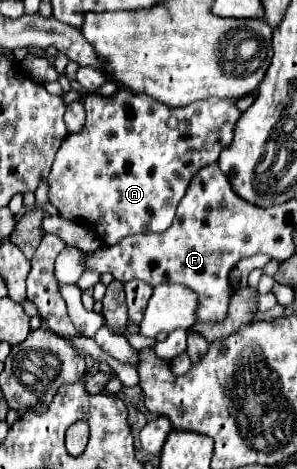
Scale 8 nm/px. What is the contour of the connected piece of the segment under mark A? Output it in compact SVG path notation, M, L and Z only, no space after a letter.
M125 87L111 97L87 95L83 99L87 121L83 131L67 135L61 143L51 173L49 201L69 221L85 221L95 227L97 235L107 245L117 245L127 235L163 233L171 227L177 203L183 199L191 179L207 165L217 163L219 153L233 141L235 123L241 117L237 99L205 99L191 107L167 107L145 95L135 95Z

